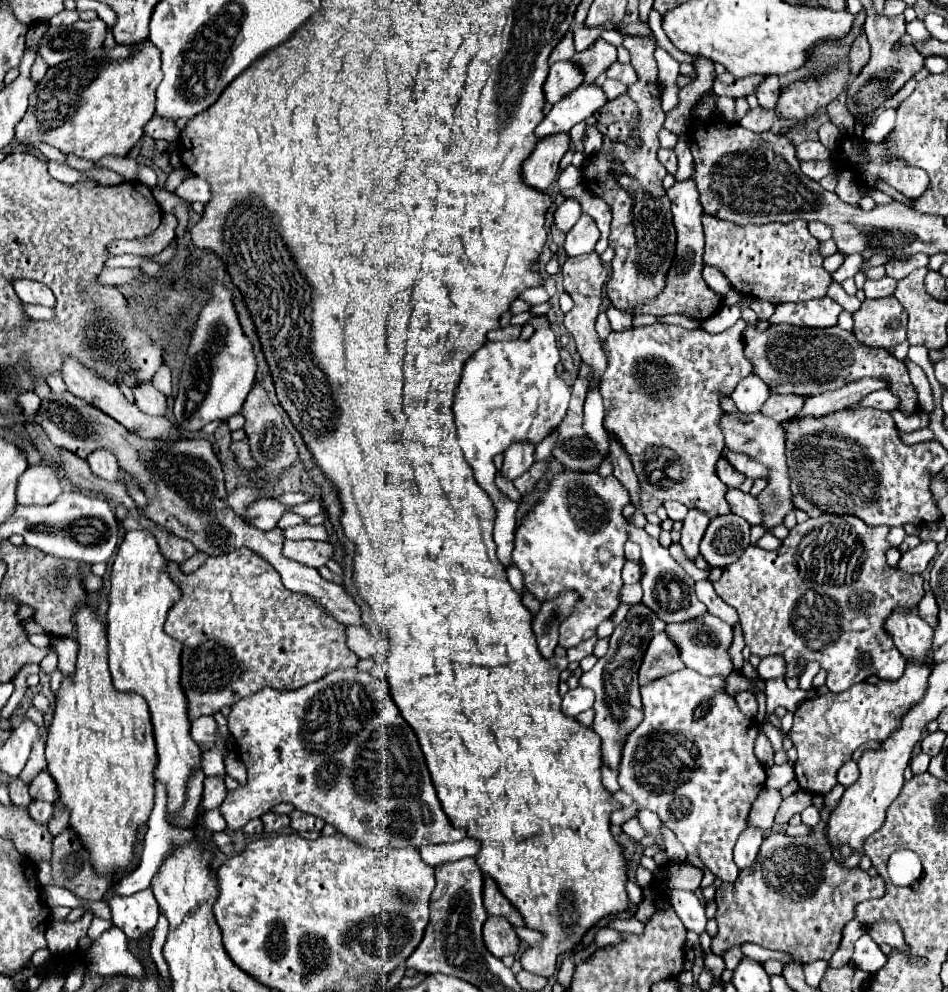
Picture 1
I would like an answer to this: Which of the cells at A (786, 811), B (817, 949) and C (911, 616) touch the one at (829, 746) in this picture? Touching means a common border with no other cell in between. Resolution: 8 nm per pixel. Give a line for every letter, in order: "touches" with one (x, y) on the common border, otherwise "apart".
A: touches (806, 791)
B: touches (830, 789)
C: touches (919, 663)

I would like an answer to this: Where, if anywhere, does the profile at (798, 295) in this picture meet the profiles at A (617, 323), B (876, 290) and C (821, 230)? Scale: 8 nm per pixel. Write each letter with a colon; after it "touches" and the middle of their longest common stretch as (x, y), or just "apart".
A: apart
B: apart
C: touches (810, 233)

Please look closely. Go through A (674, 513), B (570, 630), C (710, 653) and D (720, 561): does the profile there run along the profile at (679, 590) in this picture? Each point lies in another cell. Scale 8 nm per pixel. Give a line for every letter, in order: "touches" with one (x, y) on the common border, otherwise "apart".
A: apart
B: touches (626, 531)
C: touches (687, 619)
D: apart

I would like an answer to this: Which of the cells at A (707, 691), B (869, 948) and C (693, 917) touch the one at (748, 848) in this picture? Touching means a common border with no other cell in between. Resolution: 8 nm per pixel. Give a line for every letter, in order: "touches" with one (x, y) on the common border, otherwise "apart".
A: touches (733, 849)
B: apart
C: apart

